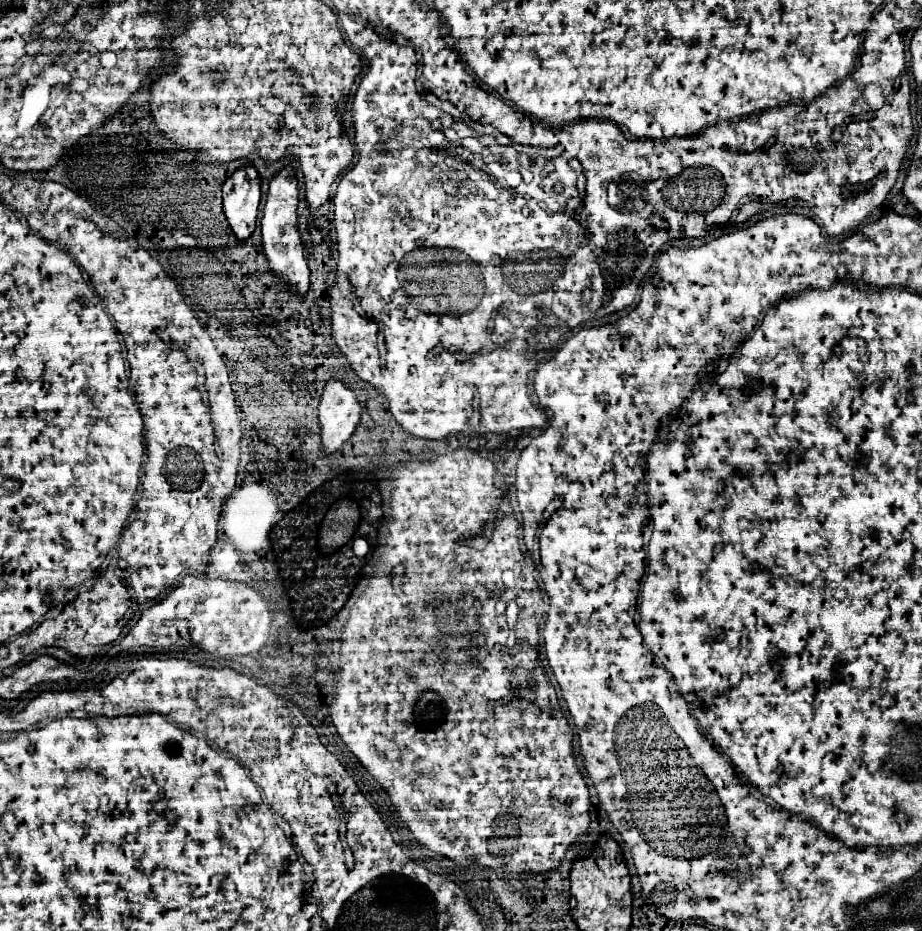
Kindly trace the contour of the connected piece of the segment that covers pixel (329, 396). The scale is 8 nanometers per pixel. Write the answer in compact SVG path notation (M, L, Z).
M329 379L321 395L319 425L325 453L337 451L355 431L361 417L361 405L355 393L339 379Z

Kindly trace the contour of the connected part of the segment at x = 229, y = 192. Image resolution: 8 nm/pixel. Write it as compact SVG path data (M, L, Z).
M253 165L237 169L223 183L223 211L237 239L247 239L255 229L261 199L261 177Z

